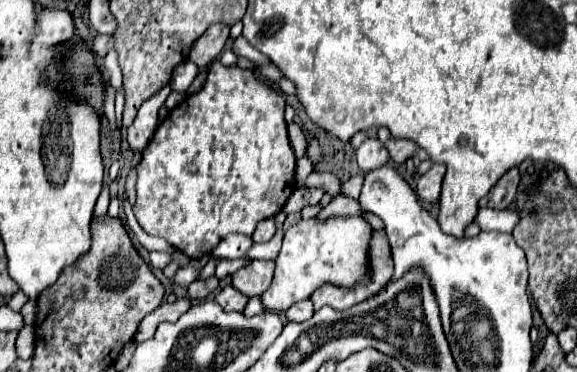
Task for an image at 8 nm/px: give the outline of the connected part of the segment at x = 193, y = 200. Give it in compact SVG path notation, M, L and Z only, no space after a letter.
M215 59L209 65L207 79L205 79L205 85L201 87L201 91L185 97L181 101L181 105L177 105L175 109L169 111L169 115L157 127L151 143L145 147L141 163L137 165L137 199L135 199L135 205L133 205L133 213L135 213L137 221L139 221L139 225L143 227L143 231L153 235L153 237L163 237L169 245L173 245L177 251L185 253L189 259L201 259L203 255L211 253L217 247L217 243L221 239L225 239L229 233L251 235L255 225L261 219L275 217L283 209L287 197L295 189L295 155L293 155L293 149L289 145L287 123L285 123L285 117L283 117L283 111L285 111L283 93L279 93L273 87L269 87L253 69L241 69L237 65L227 67L219 59Z

